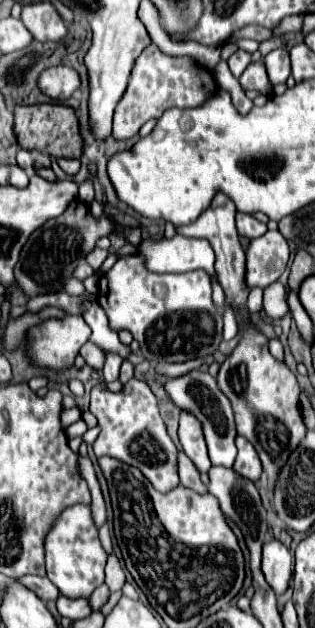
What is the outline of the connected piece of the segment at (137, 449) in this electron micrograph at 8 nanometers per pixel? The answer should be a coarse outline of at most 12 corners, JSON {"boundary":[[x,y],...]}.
{"boundary":[[106,381],[92,445],[138,467],[160,493],[180,485],[178,449],[144,381]]}

